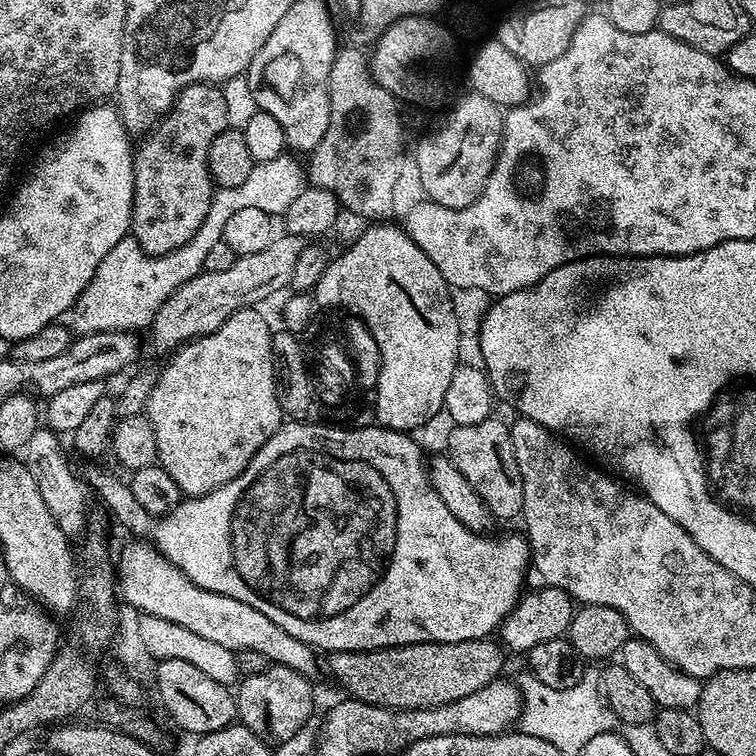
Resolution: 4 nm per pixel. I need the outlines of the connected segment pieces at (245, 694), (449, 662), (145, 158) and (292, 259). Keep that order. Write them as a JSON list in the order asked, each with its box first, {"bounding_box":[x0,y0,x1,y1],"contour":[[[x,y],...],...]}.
[{"bounding_box":[234,663,312,746],"contour":[[[269,663],[268,668],[258,674],[243,677],[234,692],[239,723],[246,725],[258,739],[269,745],[275,746],[286,742],[288,738],[308,726],[312,720],[310,719],[312,716],[312,683],[309,677],[298,674],[298,670],[290,670],[290,666],[274,663]]]},{"bounding_box":[327,639,506,711],"contour":[[[495,639],[466,642],[418,642],[365,652],[327,653],[328,672],[354,700],[376,707],[410,711],[415,708],[440,708],[458,702],[474,690],[482,690],[501,675],[506,652]]]},{"bounding_box":[131,84,228,256],"contour":[[[191,84],[176,96],[172,108],[152,129],[144,149],[134,156],[134,202],[131,235],[148,256],[170,254],[198,234],[214,195],[208,169],[210,142],[228,127],[226,98],[215,84]]]},{"bounding_box":[150,234,305,354],"contour":[[[280,234],[273,238],[266,250],[258,250],[258,254],[237,256],[234,266],[229,266],[227,270],[203,271],[199,276],[190,278],[190,282],[183,284],[156,311],[150,325],[153,350],[171,354],[189,340],[218,330],[218,326],[222,326],[222,322],[226,322],[226,318],[238,310],[263,305],[267,296],[287,289],[292,283],[294,265],[298,263],[298,256],[305,245],[301,237]]]}]

